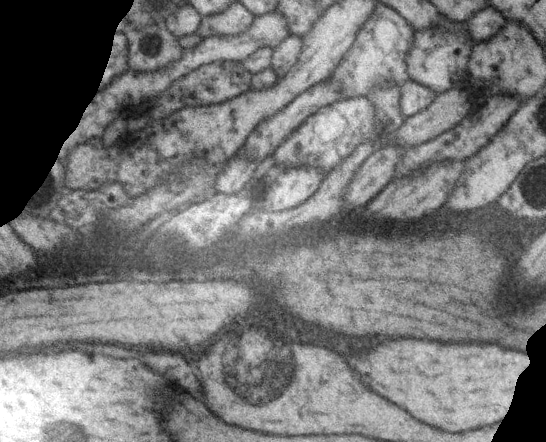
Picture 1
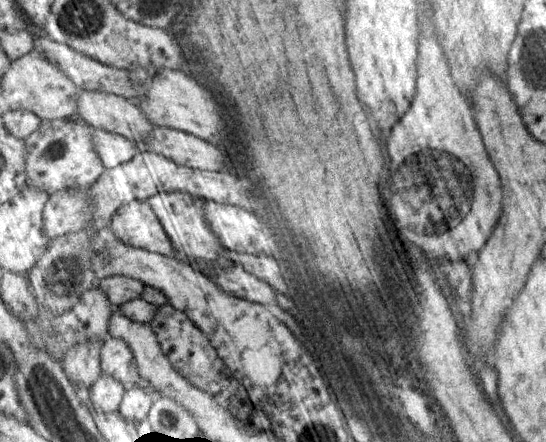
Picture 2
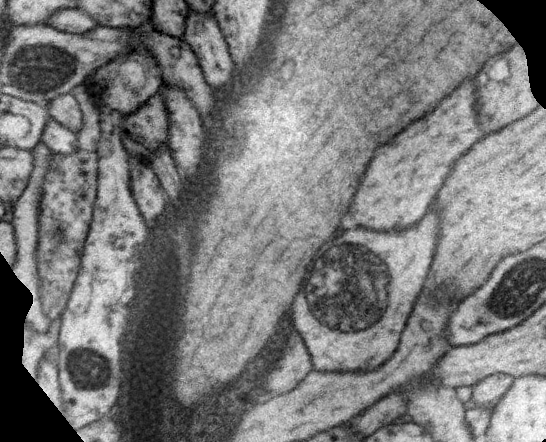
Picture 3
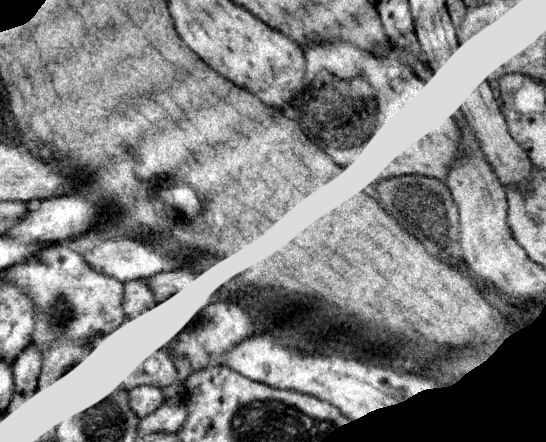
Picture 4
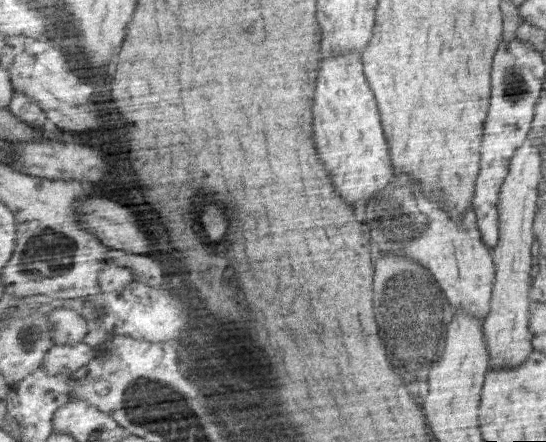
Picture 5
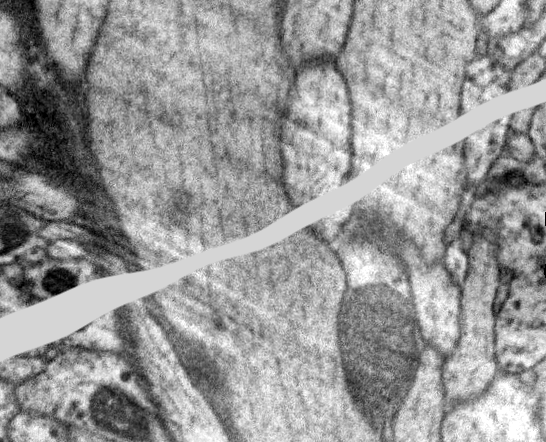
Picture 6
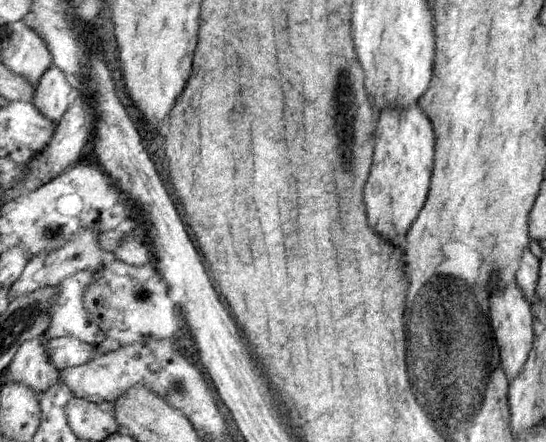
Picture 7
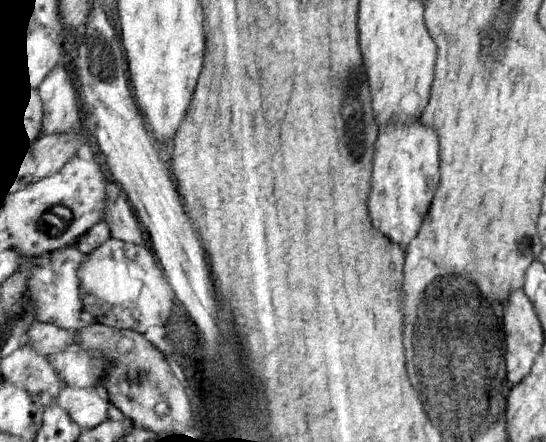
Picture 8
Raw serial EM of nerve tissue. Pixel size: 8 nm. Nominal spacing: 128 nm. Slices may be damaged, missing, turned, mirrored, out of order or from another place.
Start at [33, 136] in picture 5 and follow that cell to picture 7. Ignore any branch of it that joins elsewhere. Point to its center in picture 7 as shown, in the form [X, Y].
[10, 86]

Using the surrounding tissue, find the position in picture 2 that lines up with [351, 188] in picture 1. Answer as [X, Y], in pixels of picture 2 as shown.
[229, 174]

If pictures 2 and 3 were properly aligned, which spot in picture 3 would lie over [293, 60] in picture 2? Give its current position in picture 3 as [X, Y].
[358, 95]

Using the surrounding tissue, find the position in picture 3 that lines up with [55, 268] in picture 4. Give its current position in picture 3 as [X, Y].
[151, 32]

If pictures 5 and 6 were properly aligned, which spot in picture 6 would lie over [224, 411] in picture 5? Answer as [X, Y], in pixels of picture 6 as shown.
[191, 422]

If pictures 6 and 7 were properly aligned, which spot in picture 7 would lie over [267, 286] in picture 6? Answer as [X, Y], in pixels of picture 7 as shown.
[339, 276]

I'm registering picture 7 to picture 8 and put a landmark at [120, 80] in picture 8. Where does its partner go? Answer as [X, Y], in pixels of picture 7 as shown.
[111, 95]

